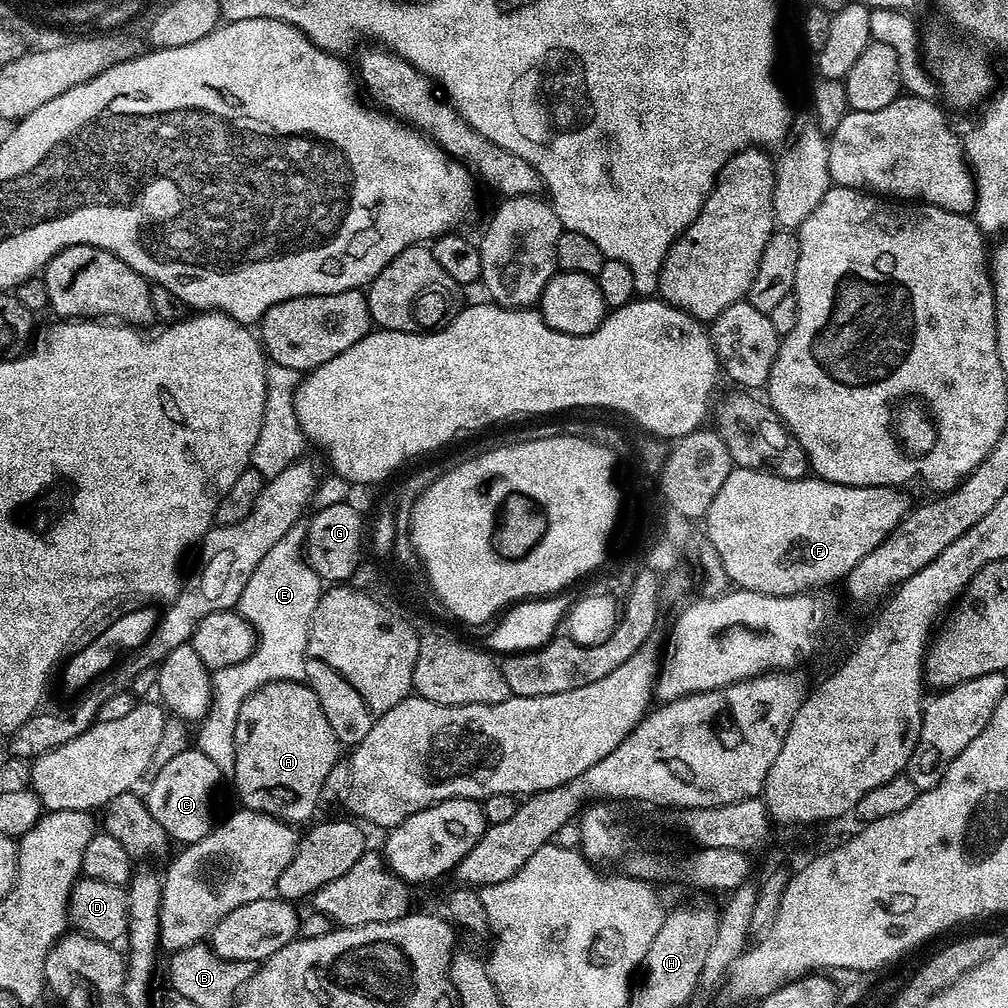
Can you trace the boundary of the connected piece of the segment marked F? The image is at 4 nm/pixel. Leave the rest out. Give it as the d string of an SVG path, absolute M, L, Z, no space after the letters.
M736 466L714 494L702 524L708 527L706 537L718 550L725 574L737 589L767 596L798 596L816 589L818 584L843 581L870 550L900 526L910 511L910 503L900 492L896 486L842 486L812 474L803 480L791 480Z

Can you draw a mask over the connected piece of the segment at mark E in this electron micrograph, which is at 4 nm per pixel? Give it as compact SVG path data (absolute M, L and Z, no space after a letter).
M300 526L289 530L270 549L266 558L258 562L254 574L250 574L250 582L246 582L246 590L242 590L238 611L251 622L256 631L256 649L240 664L218 668L211 673L212 707L204 719L199 721L197 728L200 729L197 732L195 729L194 744L198 751L210 758L210 762L214 762L214 766L218 766L221 777L231 778L234 774L234 726L244 699L270 682L303 681L306 677L306 646L312 615L320 601L322 581L304 559L304 534L305 529Z

